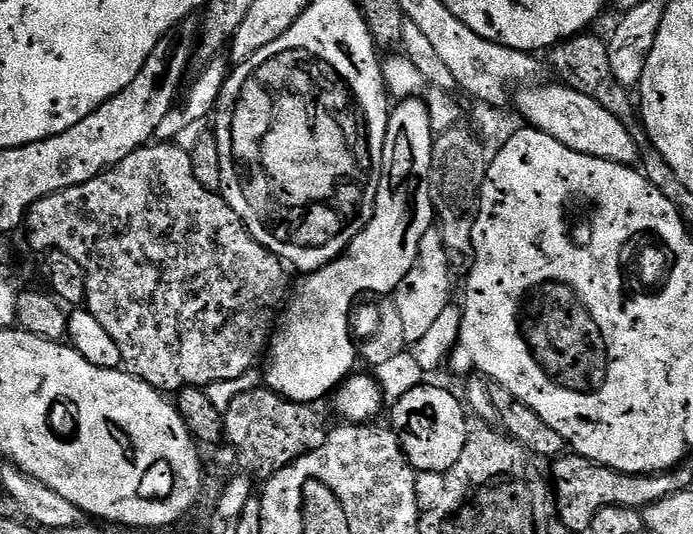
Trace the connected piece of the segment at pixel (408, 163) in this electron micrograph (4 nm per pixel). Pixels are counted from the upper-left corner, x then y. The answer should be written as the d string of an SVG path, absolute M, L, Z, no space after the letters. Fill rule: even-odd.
M412 106L393 107L388 114L376 209L370 222L352 239L343 256L337 256L326 267L319 268L316 272L307 273L297 288L295 285L270 337L270 343L266 348L266 360L268 356L266 384L272 391L288 400L299 404L312 404L322 399L331 388L338 387L347 378L348 371L358 364L358 348L354 340L352 344L352 336L348 333L348 311L351 310L356 295L359 292L395 293L396 287L400 285L402 278L406 278L406 274L410 274L418 258L418 246L422 238L427 232L433 231L434 213L428 189L434 139L432 123L427 107L408 107Z

